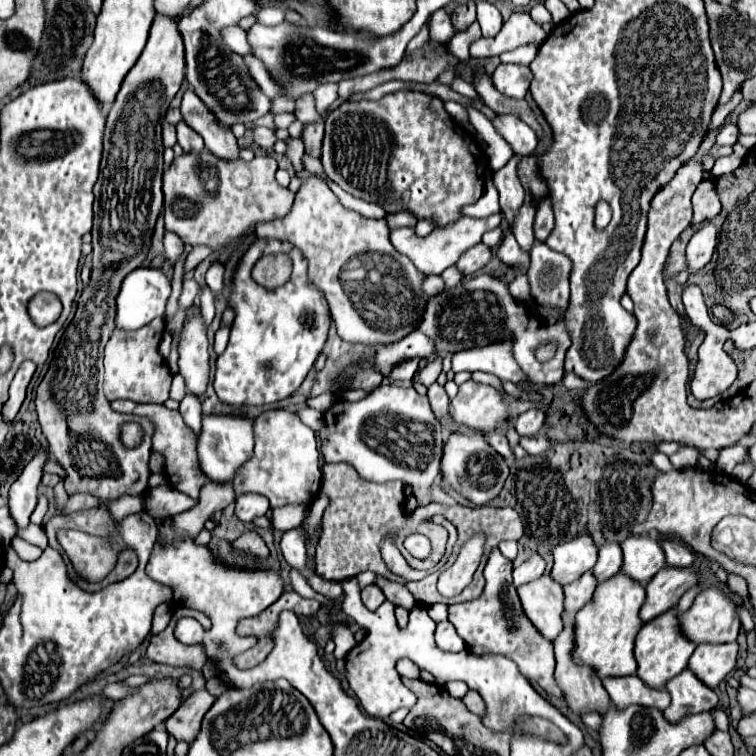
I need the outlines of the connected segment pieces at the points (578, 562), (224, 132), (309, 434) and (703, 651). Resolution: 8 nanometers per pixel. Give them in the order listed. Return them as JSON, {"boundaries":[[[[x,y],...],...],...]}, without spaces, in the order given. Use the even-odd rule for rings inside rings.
{"boundaries":[[[[579,536],[573,542],[559,544],[553,550],[553,558],[555,564],[551,570],[551,578],[565,586],[579,580],[585,572],[589,572],[595,566],[597,548],[589,536]]],[[[189,88],[181,102],[181,114],[187,126],[191,126],[203,140],[205,148],[209,148],[215,156],[221,158],[237,158],[239,146],[231,128],[217,122],[217,118],[199,102],[199,96]]],[[[285,410],[263,412],[255,420],[253,456],[237,470],[233,478],[235,492],[259,492],[269,498],[271,508],[309,502],[317,496],[321,486],[319,456],[315,432],[305,426],[297,414]]],[[[737,642],[711,646],[697,646],[693,656],[689,658],[689,670],[709,688],[717,688],[717,684],[735,668],[737,660]]]]}

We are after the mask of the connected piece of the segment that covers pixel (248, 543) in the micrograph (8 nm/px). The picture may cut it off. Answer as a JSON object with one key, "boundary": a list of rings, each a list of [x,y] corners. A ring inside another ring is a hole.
{"boundary":[[[249,530],[249,532],[241,534],[233,542],[233,548],[235,550],[241,550],[241,552],[251,552],[253,556],[259,556],[259,558],[267,558],[269,556],[269,550],[267,550],[263,538],[255,530]]]}

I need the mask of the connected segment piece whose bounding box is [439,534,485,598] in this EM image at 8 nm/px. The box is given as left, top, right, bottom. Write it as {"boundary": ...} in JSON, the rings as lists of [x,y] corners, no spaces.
{"boundary":[[[477,534],[475,538],[471,538],[471,542],[467,542],[461,548],[455,564],[441,574],[441,578],[439,578],[439,592],[443,596],[453,598],[453,596],[461,594],[463,588],[471,582],[473,572],[477,570],[479,560],[483,556],[483,542],[485,542],[483,534]]]}

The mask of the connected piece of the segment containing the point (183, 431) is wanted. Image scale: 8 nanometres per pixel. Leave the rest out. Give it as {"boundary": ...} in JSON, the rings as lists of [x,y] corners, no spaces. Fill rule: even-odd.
{"boundary":[[[115,400],[111,402],[111,406],[117,412],[123,414],[137,414],[137,416],[147,416],[153,424],[155,424],[155,432],[153,432],[153,450],[161,452],[165,456],[165,472],[169,476],[169,482],[173,488],[189,494],[191,498],[199,498],[199,490],[201,486],[209,480],[201,470],[199,470],[199,460],[197,460],[197,438],[193,434],[193,430],[183,422],[179,410],[169,410],[163,404],[135,404],[131,400]]]}

